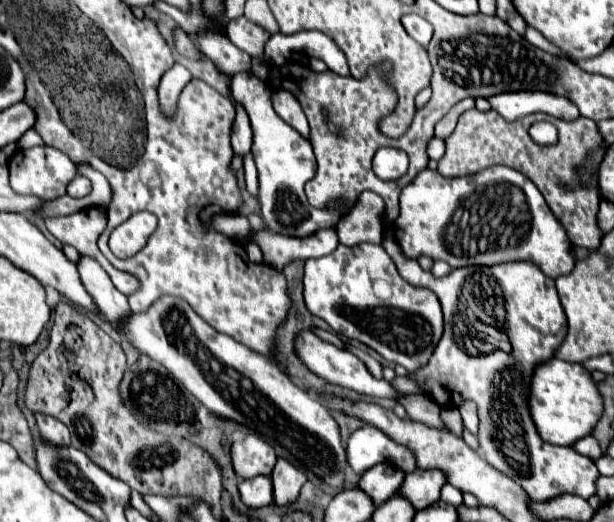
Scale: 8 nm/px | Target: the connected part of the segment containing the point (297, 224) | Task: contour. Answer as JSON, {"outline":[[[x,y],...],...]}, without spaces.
{"outline":[[[239,72],[231,80],[231,94],[245,106],[253,131],[251,153],[259,170],[259,202],[267,228],[285,236],[311,236],[321,228],[337,226],[343,216],[340,203],[330,202],[324,209],[313,208],[305,198],[303,186],[315,176],[313,148],[309,140],[305,140],[293,126],[275,114],[269,100],[269,84],[257,80],[251,72]]]}

